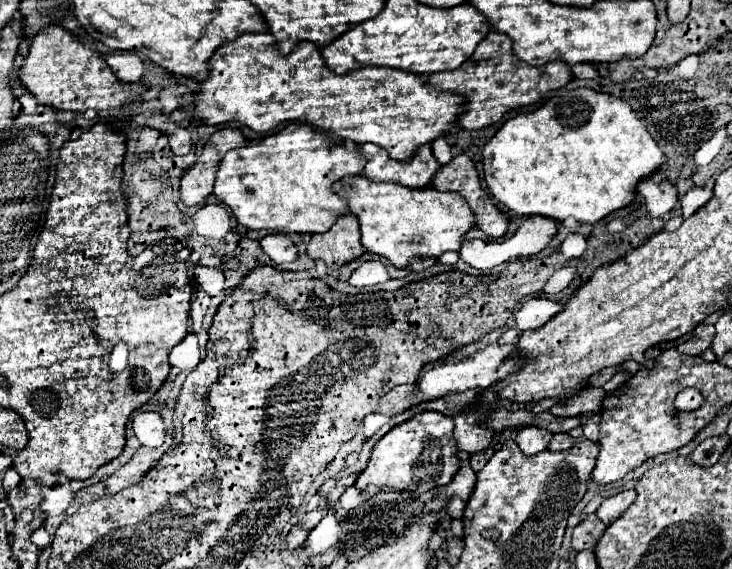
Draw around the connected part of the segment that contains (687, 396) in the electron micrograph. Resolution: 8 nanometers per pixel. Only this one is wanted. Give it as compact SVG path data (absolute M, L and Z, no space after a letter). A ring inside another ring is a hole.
M684 388L676 396L676 408L678 410L696 410L704 402L704 396L696 388Z

